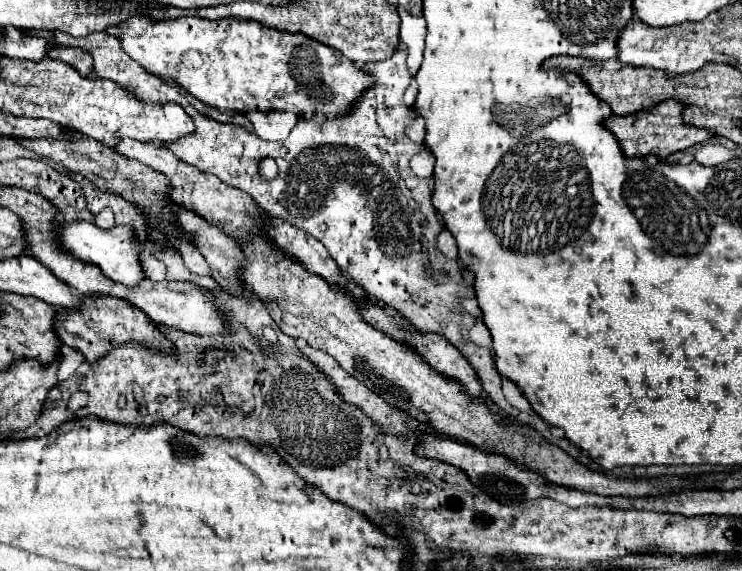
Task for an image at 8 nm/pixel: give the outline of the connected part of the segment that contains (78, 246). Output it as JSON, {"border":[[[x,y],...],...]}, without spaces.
{"border":[[[85,220],[57,222],[55,242],[59,244],[59,248],[63,252],[71,254],[73,258],[77,258],[85,264],[99,266],[107,278],[121,282],[125,286],[135,286],[145,278],[141,264],[139,264],[139,250],[131,244],[133,242],[131,226],[113,226],[111,230],[103,230],[103,228],[95,226],[93,222],[85,222]]]}

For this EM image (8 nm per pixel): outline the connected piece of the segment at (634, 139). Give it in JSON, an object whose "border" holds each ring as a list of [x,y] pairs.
{"border":[[[669,98],[669,100],[659,102],[659,106],[653,106],[651,110],[635,112],[629,116],[609,116],[605,120],[605,124],[607,124],[607,130],[617,138],[617,142],[627,158],[657,156],[663,160],[677,150],[685,150],[685,148],[705,142],[713,136],[711,132],[707,132],[703,128],[695,128],[695,126],[685,124],[681,120],[681,112],[683,112],[683,104]]]}

